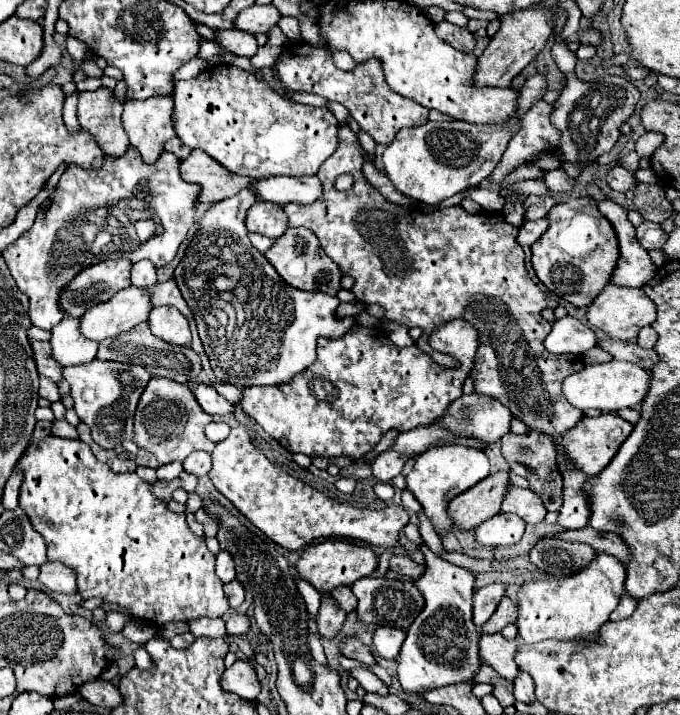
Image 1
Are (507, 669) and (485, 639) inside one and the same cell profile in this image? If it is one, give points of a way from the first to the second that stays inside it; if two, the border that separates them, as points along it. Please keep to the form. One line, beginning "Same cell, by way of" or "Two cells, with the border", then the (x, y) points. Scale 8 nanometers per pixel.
Same cell, by way of (490, 657)

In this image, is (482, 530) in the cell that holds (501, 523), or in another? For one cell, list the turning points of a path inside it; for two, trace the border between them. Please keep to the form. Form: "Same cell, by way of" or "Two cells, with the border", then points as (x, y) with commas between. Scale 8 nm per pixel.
Same cell, by way of (491, 528)

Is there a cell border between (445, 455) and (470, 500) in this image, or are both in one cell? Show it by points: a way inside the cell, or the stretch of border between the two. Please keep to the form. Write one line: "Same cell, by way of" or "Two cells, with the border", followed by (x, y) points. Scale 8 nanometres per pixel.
Two cells, with the border (453, 527), (447, 513), (450, 500), (458, 496), (458, 494), (469, 490), (490, 474)

